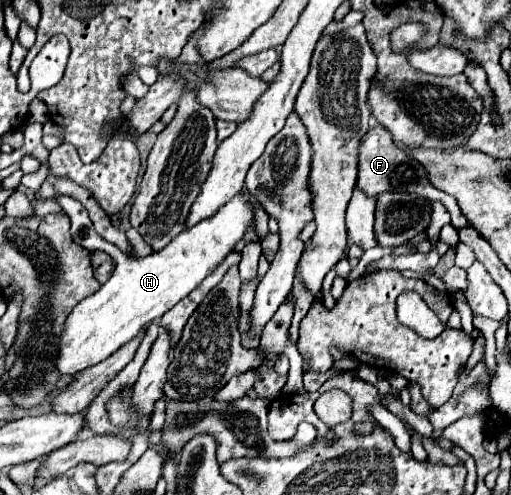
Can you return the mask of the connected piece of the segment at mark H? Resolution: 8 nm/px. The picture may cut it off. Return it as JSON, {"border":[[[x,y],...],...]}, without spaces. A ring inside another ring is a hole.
{"border":[[[238,193],[210,219],[204,219],[202,223],[182,231],[164,249],[154,251],[144,259],[130,259],[116,245],[104,241],[94,231],[86,209],[76,199],[68,195],[56,195],[56,201],[72,221],[70,233],[74,235],[74,241],[84,249],[96,247],[108,253],[116,263],[112,277],[94,295],[82,299],[66,319],[58,353],[58,369],[62,375],[78,373],[108,359],[116,349],[134,339],[150,321],[160,319],[180,299],[194,291],[194,287],[198,287],[222,263],[222,259],[234,251],[244,233],[250,227],[256,227],[254,205],[246,199],[246,193]]]}

